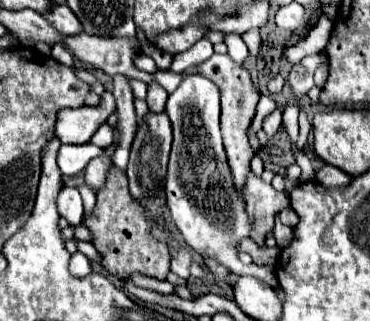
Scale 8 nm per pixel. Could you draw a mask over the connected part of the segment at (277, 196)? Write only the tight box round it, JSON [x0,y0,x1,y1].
[242,173,290,245]

